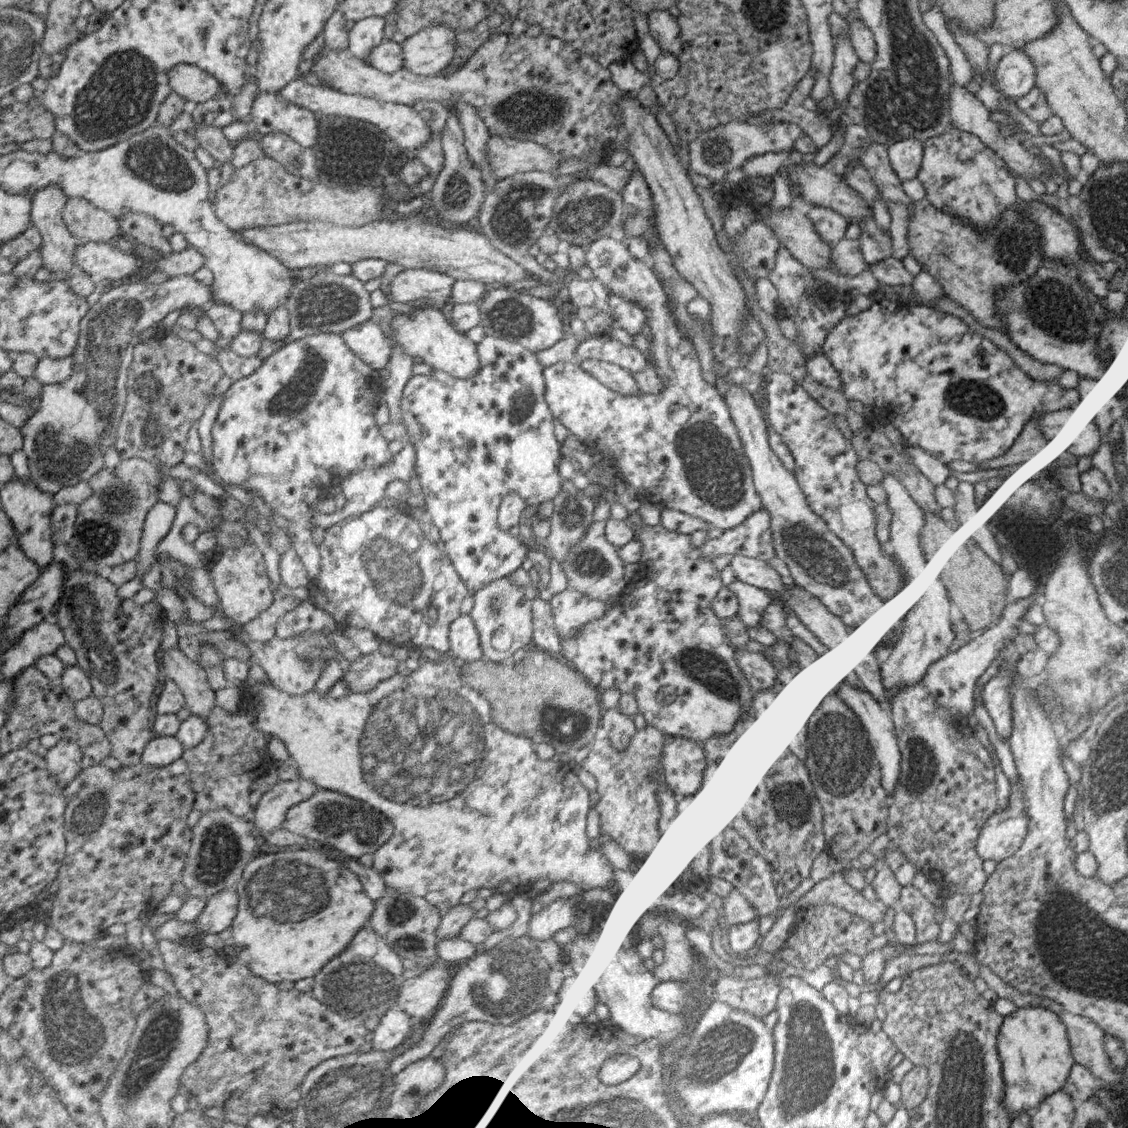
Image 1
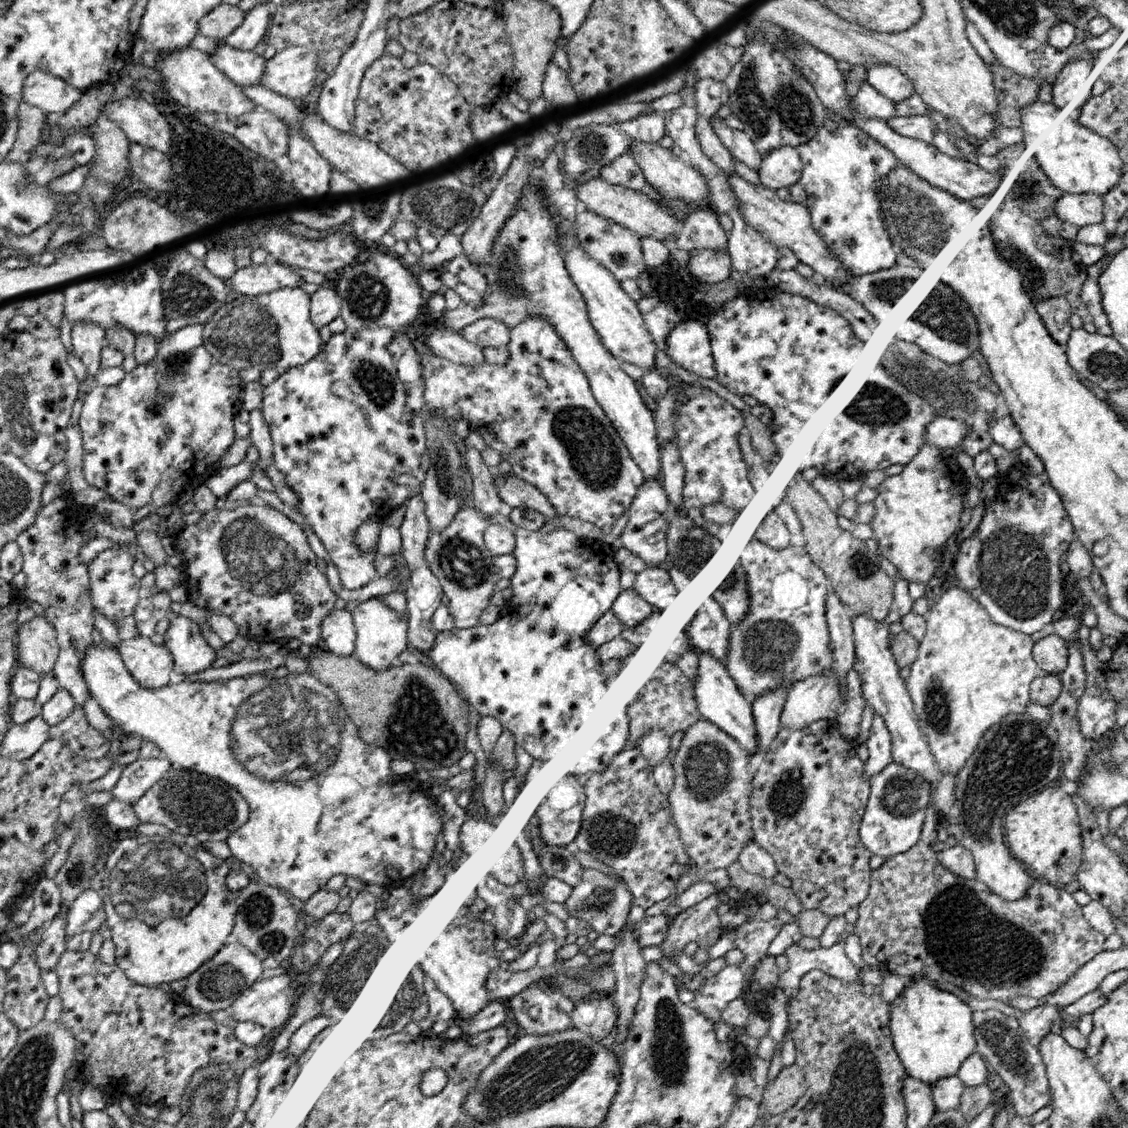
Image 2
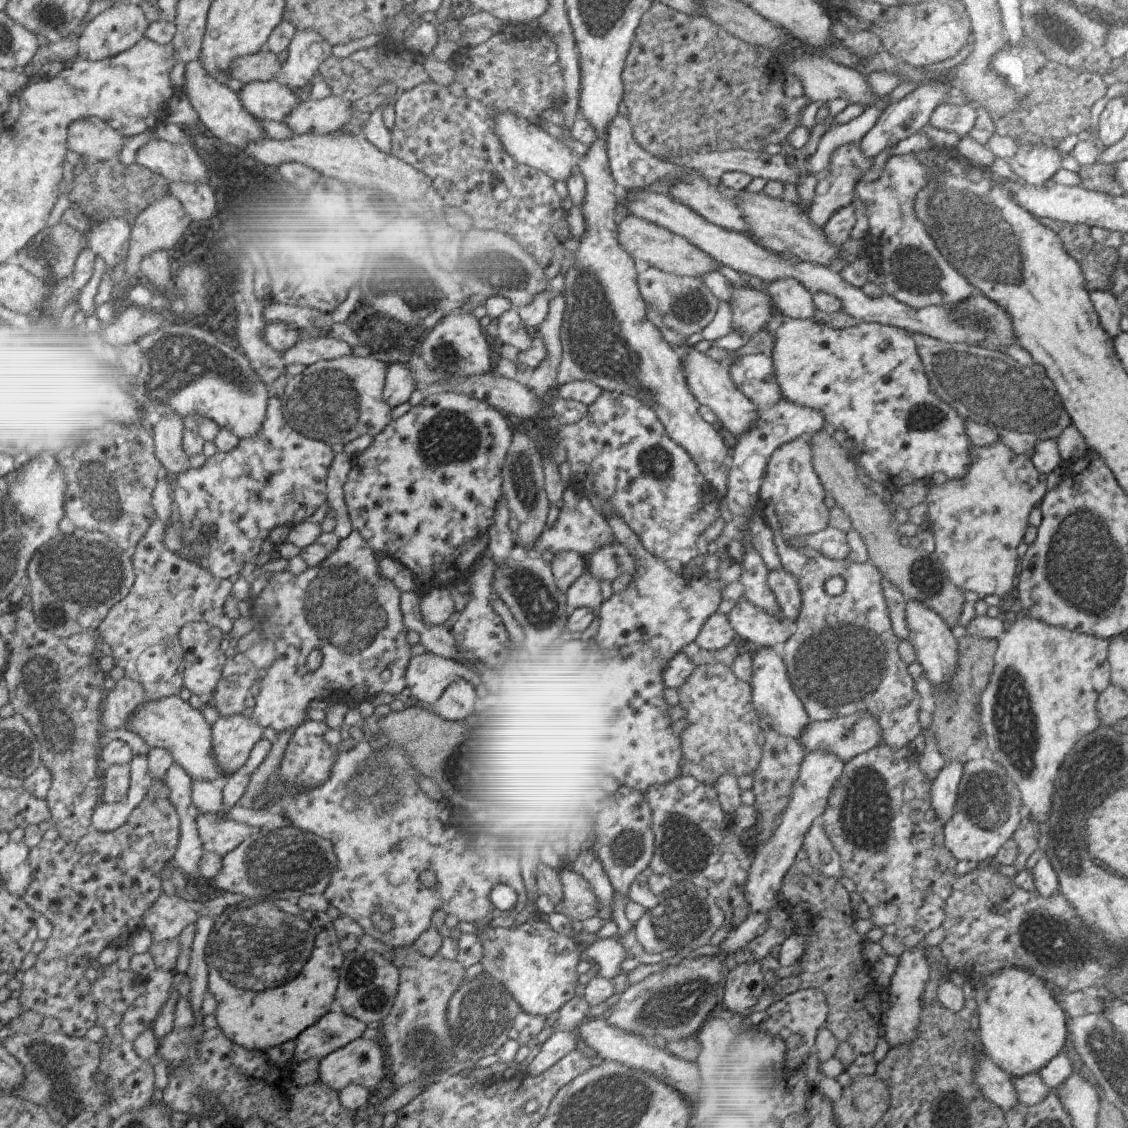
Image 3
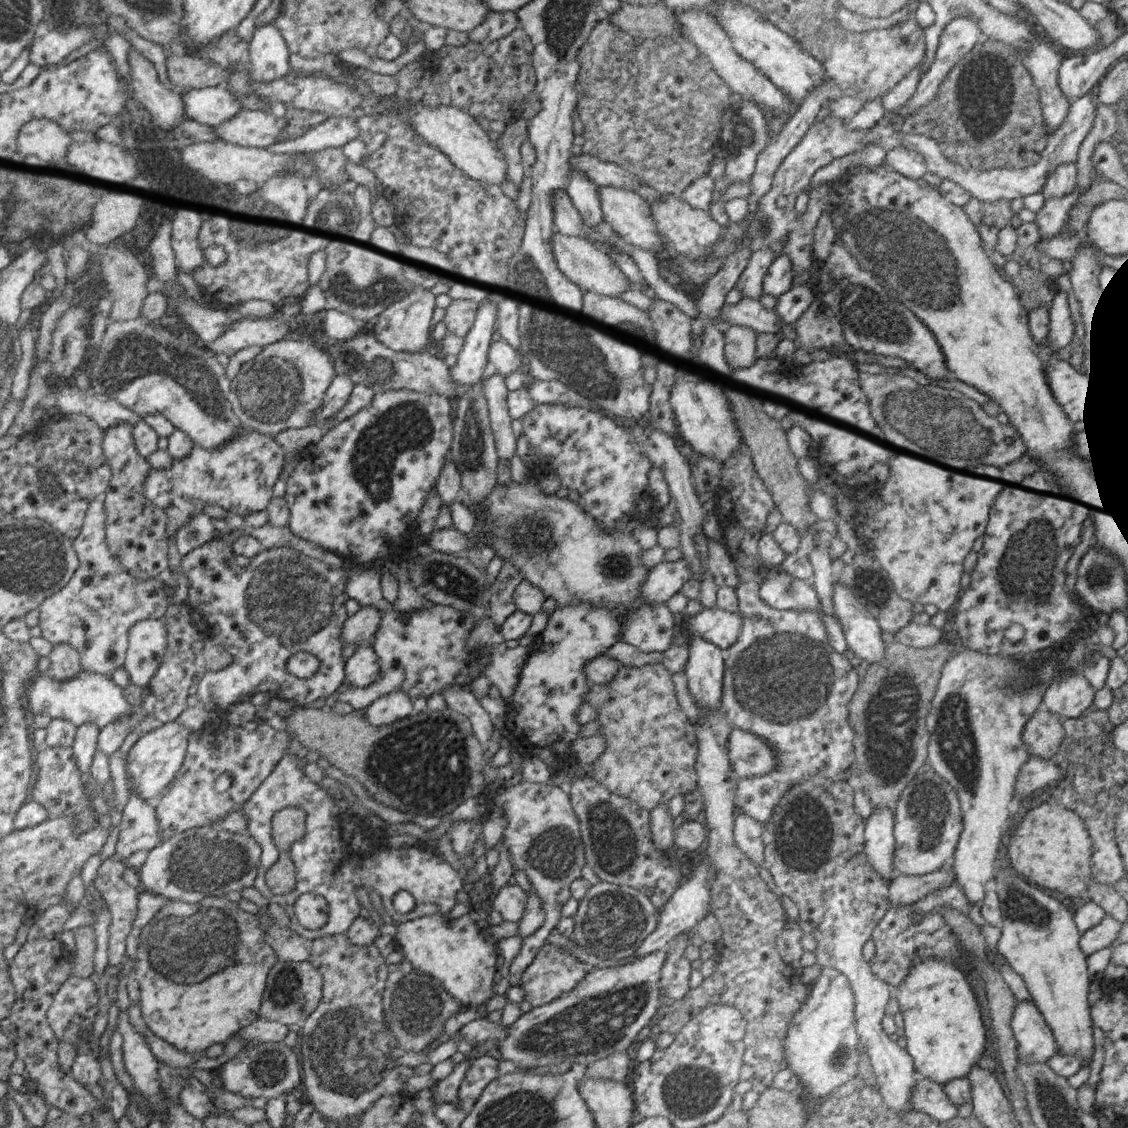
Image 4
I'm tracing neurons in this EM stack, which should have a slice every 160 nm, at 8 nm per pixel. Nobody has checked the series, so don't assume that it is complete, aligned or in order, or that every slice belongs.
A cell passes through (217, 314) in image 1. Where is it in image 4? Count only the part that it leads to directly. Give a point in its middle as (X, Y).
(137, 532)

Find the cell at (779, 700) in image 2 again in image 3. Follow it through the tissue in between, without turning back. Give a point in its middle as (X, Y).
(810, 795)

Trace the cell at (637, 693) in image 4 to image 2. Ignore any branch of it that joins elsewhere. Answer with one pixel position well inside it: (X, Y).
(667, 701)

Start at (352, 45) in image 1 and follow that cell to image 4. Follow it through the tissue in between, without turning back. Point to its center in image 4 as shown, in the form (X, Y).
(270, 60)

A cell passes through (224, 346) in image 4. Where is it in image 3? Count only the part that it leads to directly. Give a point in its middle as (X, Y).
(308, 351)

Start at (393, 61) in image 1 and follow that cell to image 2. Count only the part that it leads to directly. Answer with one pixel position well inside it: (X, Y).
(243, 68)

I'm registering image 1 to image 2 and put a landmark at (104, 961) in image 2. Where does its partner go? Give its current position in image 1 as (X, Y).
(225, 964)

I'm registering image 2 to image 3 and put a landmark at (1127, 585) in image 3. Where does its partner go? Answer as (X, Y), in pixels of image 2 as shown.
(1054, 581)

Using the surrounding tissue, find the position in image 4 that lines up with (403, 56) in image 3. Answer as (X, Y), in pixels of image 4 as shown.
(360, 65)

